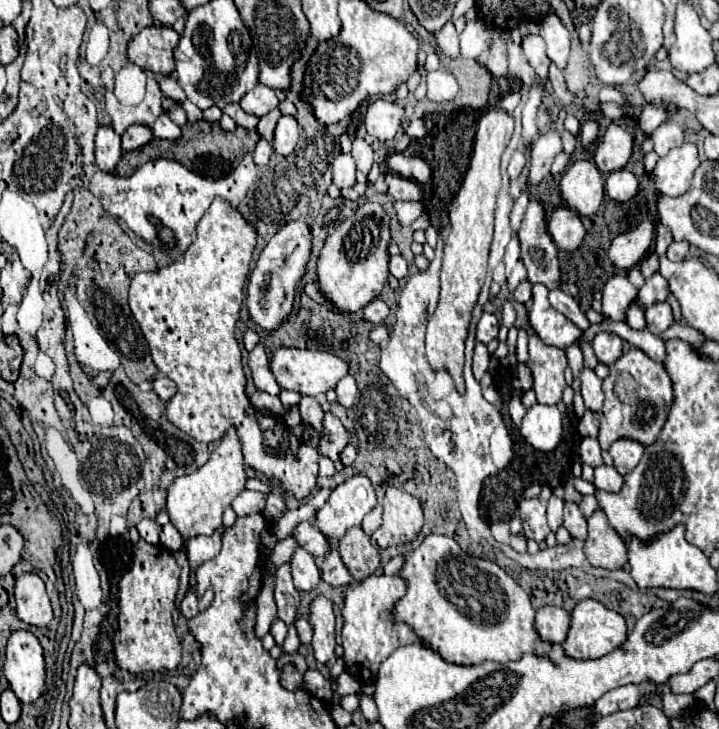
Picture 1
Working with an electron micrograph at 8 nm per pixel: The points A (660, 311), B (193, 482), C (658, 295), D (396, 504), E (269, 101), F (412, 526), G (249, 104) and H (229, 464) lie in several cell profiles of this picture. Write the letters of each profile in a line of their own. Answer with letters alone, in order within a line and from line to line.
A
B H
C
D F
E G

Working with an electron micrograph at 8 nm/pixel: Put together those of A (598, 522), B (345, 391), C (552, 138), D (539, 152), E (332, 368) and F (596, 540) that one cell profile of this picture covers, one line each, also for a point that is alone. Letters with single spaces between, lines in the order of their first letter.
A F
B
C D
E

